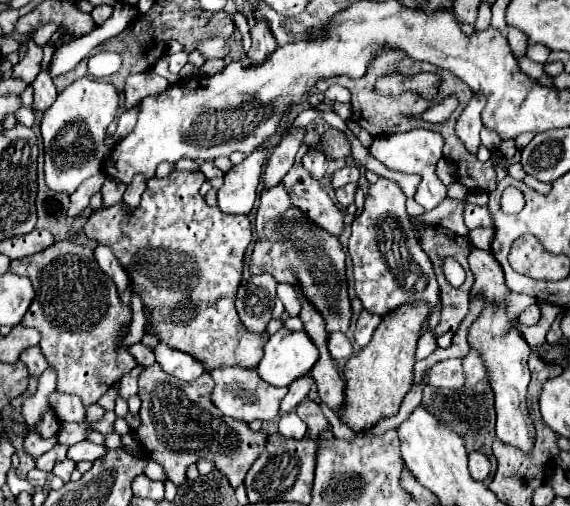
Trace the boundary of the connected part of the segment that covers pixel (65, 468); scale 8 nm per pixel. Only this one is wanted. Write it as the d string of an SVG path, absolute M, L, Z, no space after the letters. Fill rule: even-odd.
M66 458L66 460L62 460L62 462L58 462L56 466L54 466L54 474L56 476L60 476L64 482L68 482L70 480L70 474L74 472L74 468L76 468L76 462L74 460L70 460L70 458Z

